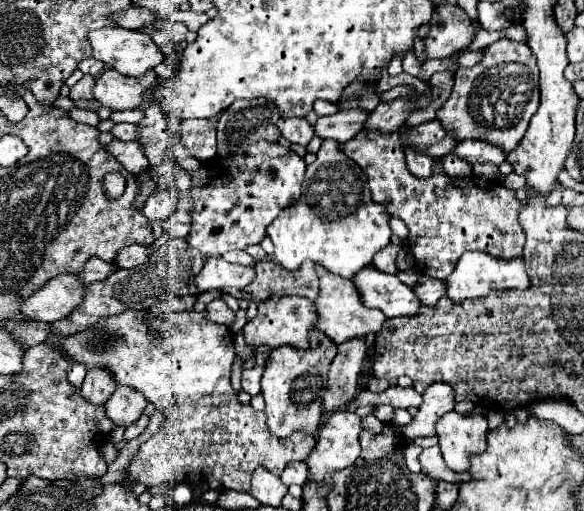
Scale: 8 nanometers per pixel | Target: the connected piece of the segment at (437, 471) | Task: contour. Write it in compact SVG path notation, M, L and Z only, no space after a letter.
M439 446L425 448L419 456L419 462L421 462L421 470L433 480L445 480L445 482L451 482L451 484L459 484L459 482L469 480L467 472L453 472L445 466Z

